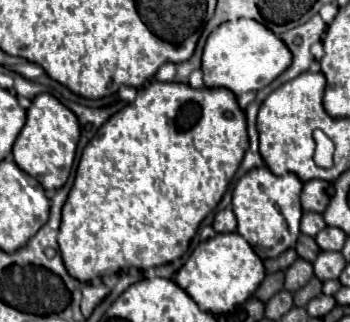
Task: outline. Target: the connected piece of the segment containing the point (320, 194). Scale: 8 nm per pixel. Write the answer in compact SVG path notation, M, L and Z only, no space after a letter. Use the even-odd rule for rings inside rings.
M308 180L302 188L302 208L306 212L322 214L330 202L330 184L326 180Z

